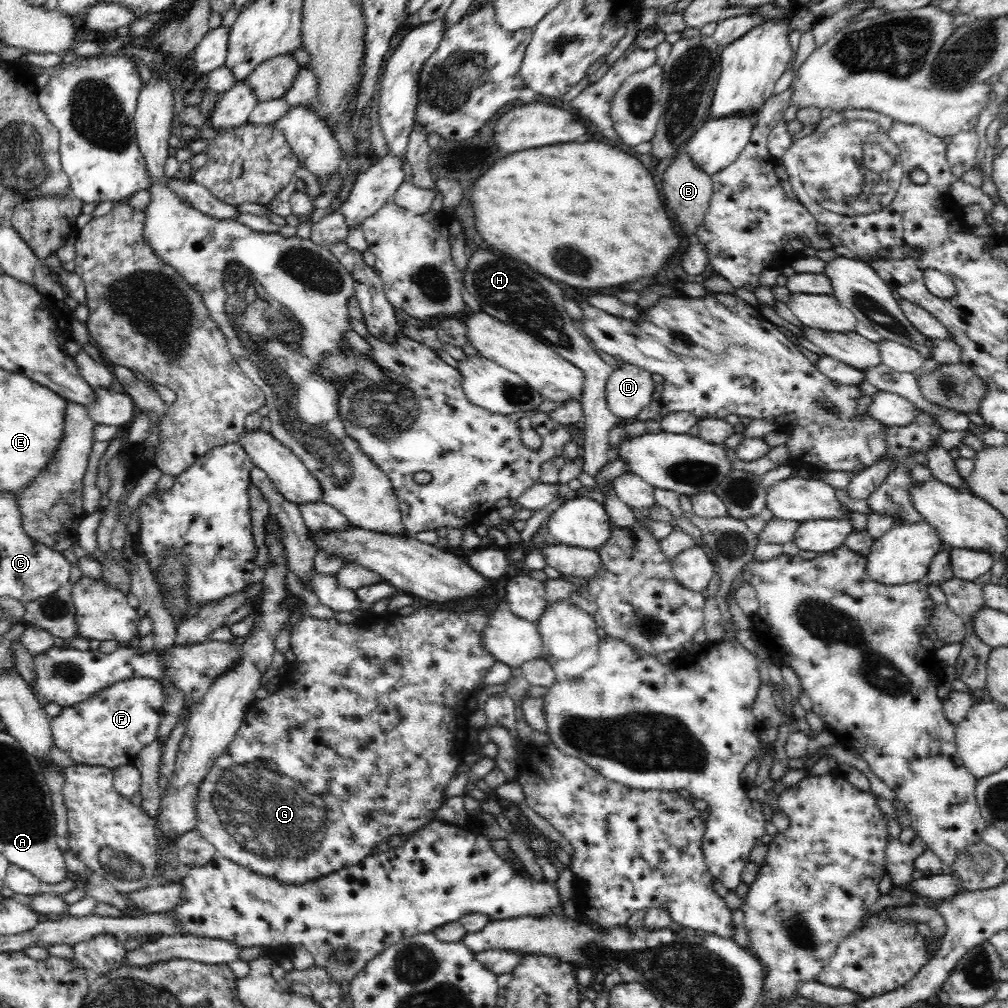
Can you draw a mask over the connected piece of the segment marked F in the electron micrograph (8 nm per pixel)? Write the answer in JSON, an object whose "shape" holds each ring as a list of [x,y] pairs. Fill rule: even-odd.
{"shape":[[[142,676],[136,679],[120,680],[114,682],[102,690],[94,692],[86,700],[72,704],[66,708],[61,707],[59,713],[49,719],[50,736],[53,744],[58,749],[68,752],[74,762],[81,765],[105,766],[106,768],[118,768],[122,764],[131,764],[145,745],[157,740],[158,727],[165,715],[165,688],[159,680],[144,679]]]}

